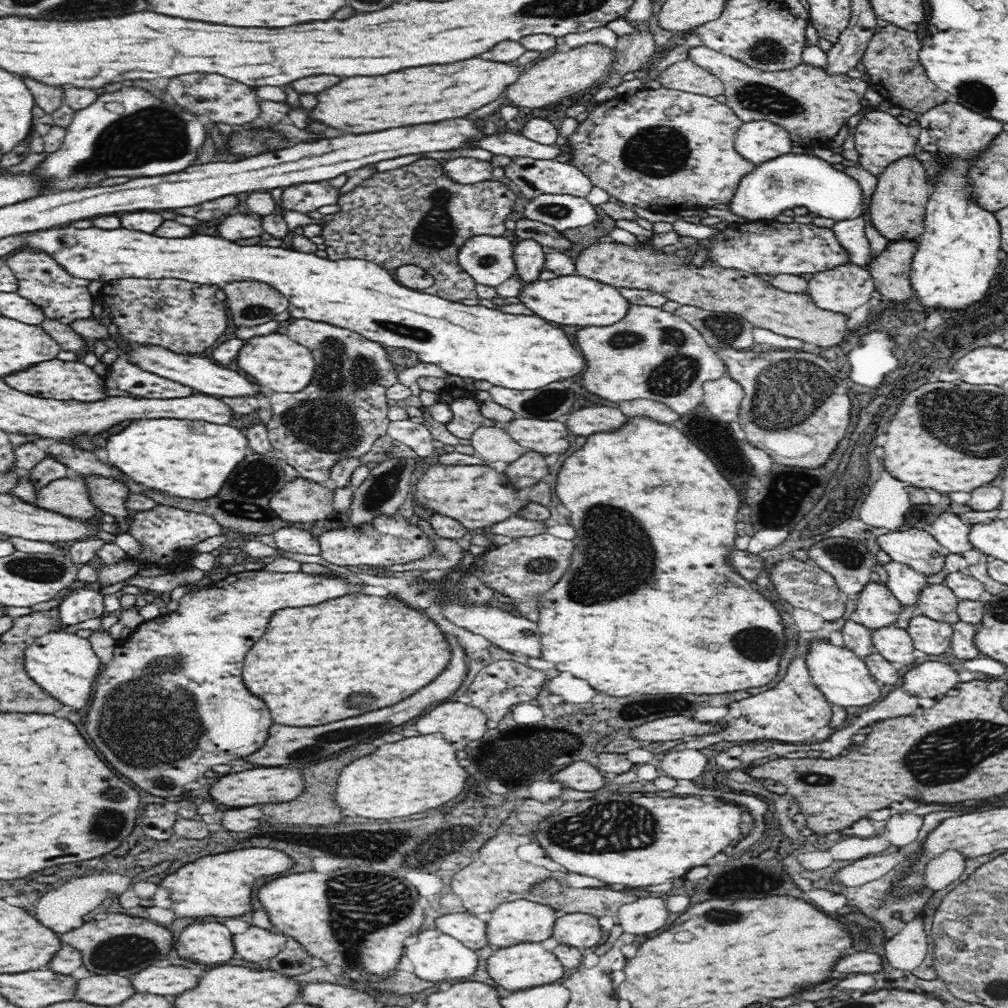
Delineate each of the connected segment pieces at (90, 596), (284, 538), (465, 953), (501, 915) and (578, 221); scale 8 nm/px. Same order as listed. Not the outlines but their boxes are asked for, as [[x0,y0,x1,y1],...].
[[60,590,106,626],[273,527,321,554],[406,930,478,982],[486,899,557,949],[524,194,596,232]]

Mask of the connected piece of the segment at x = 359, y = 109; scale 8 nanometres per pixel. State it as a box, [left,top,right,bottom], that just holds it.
[310,58,523,134]

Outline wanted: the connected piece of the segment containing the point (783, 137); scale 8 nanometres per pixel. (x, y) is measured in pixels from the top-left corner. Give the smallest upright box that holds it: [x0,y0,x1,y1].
[736,120,793,166]

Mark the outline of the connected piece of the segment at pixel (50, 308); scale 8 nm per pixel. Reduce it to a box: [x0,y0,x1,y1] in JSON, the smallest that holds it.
[3,250,94,326]

